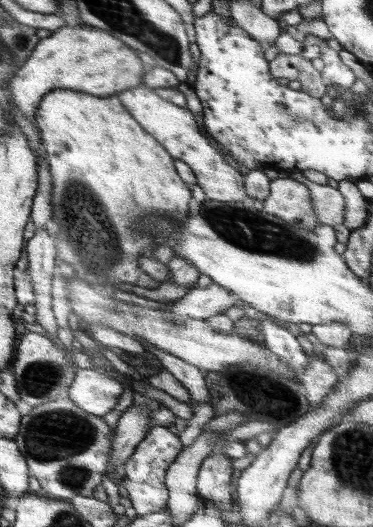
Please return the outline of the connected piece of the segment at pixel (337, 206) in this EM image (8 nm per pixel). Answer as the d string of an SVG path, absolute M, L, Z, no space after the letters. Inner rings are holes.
M304 180L305 187L312 193L312 202L316 207L318 220L323 225L341 225L345 219L345 199L335 188L334 183L317 185Z

